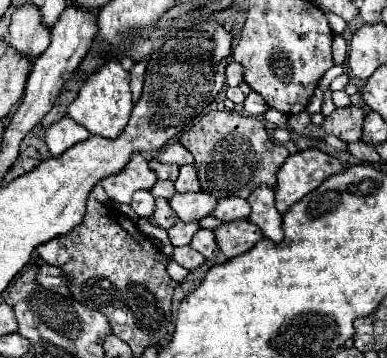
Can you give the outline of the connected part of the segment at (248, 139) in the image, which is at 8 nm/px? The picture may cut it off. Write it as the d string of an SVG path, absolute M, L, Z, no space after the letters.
M211 111L187 131L181 133L183 147L187 147L199 169L201 189L213 197L249 197L261 183L275 187L275 173L287 159L289 151L283 143L269 137L267 127L253 117L243 117L235 111Z

